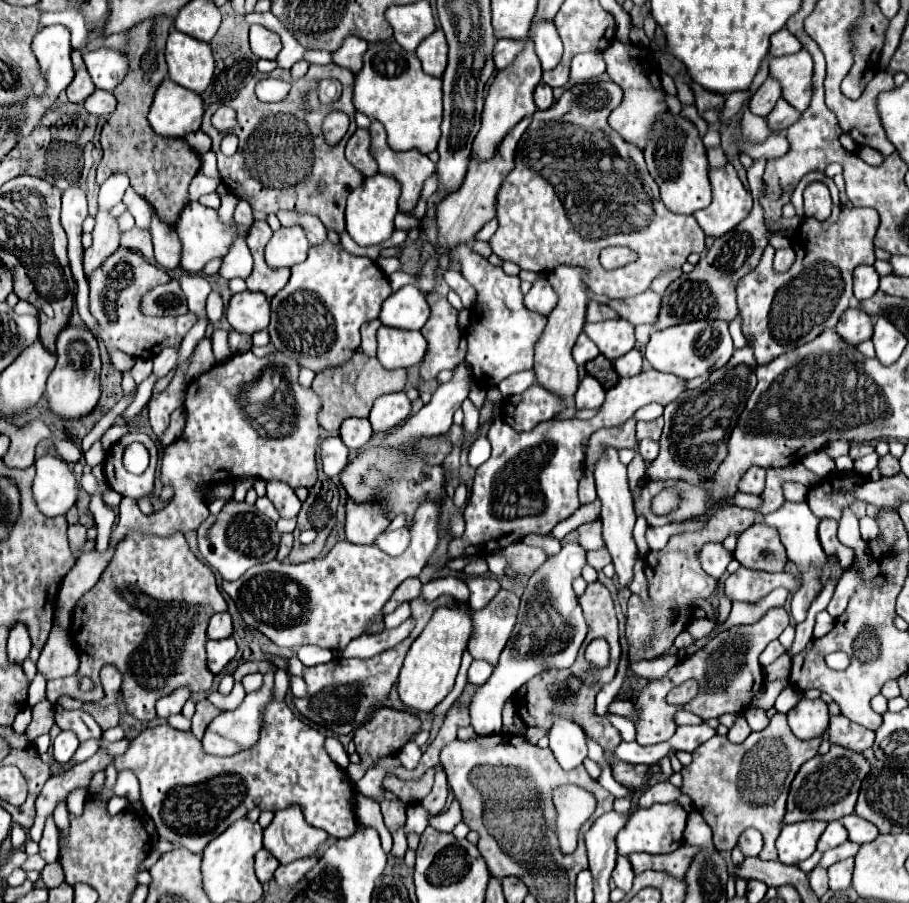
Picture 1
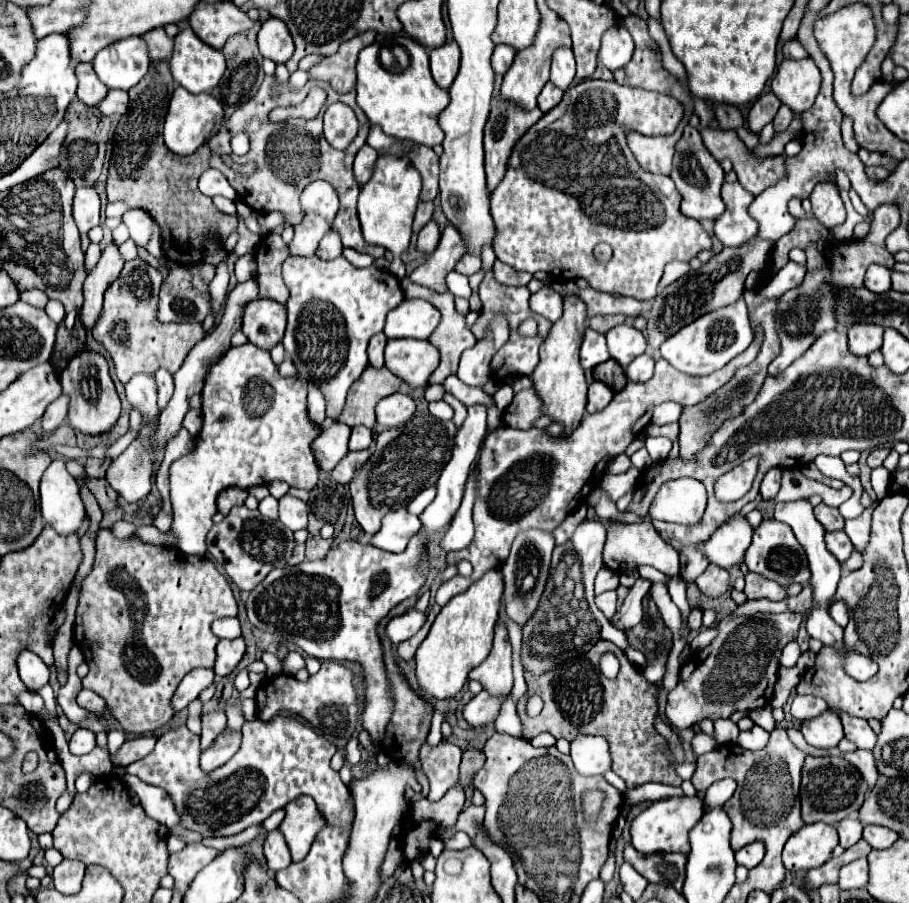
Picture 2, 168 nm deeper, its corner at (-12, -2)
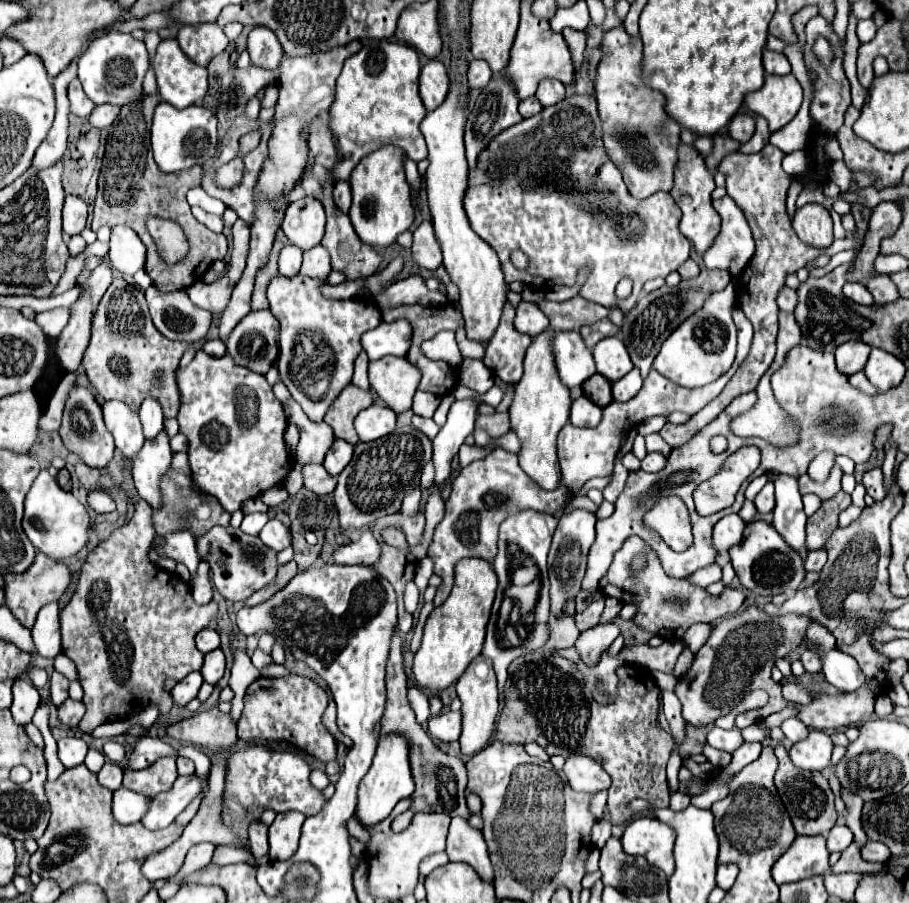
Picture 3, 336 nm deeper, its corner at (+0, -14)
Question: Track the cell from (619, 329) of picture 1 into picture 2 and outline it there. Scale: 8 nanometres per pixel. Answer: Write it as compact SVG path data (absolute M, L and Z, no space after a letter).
M631 323L617 325L609 329L607 333L607 347L611 357L625 369L635 357L645 353L645 337L641 331L637 331Z

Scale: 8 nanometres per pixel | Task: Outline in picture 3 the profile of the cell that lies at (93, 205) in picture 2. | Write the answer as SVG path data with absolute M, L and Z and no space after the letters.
M75 195L65 197L65 207L63 207L63 231L67 235L79 235L85 229L85 221L88 216L88 205Z

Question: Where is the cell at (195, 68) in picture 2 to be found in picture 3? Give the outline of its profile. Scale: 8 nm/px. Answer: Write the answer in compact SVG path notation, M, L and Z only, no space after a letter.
M165 39L159 43L157 53L151 59L151 67L155 71L159 95L163 101L171 103L177 109L185 109L189 105L197 105L203 101L203 97L207 93L207 69L191 63L191 59L187 59L187 55L183 55L183 51L175 39Z

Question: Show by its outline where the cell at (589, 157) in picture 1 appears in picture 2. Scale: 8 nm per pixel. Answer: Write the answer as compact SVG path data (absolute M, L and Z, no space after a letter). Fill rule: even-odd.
M581 81L565 91L559 107L519 139L509 159L503 183L491 193L491 217L495 221L495 255L517 271L547 271L551 277L583 277L597 291L653 299L659 279L669 261L691 261L699 251L711 249L711 237L699 221L681 215L681 195L671 177L645 171L625 143L625 127L677 127L683 107L677 99L619 85L617 81ZM609 243L613 257L603 263L595 259L595 245Z

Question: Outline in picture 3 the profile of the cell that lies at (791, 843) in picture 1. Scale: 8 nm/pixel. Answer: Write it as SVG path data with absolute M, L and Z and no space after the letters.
M795 837L793 845L777 859L773 879L777 885L823 875L829 867L825 837Z

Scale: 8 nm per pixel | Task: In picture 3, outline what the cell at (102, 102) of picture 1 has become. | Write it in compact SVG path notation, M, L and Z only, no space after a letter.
M97 105L93 113L89 115L89 121L97 129L105 129L113 125L113 121L119 117L119 107L117 105Z

